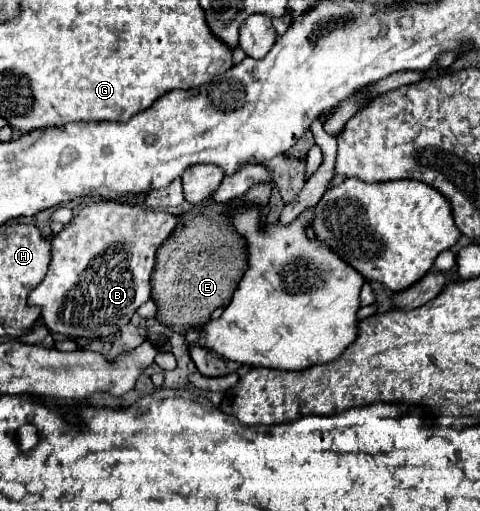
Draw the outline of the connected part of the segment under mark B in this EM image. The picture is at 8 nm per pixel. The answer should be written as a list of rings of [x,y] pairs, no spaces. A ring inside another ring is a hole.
[[[100,200],[84,206],[64,230],[52,238],[52,262],[44,280],[28,294],[28,304],[42,308],[42,320],[48,330],[70,338],[104,338],[116,334],[130,322],[140,304],[150,300],[150,274],[154,268],[154,254],[170,236],[178,218],[166,212],[144,210],[138,206]]]

